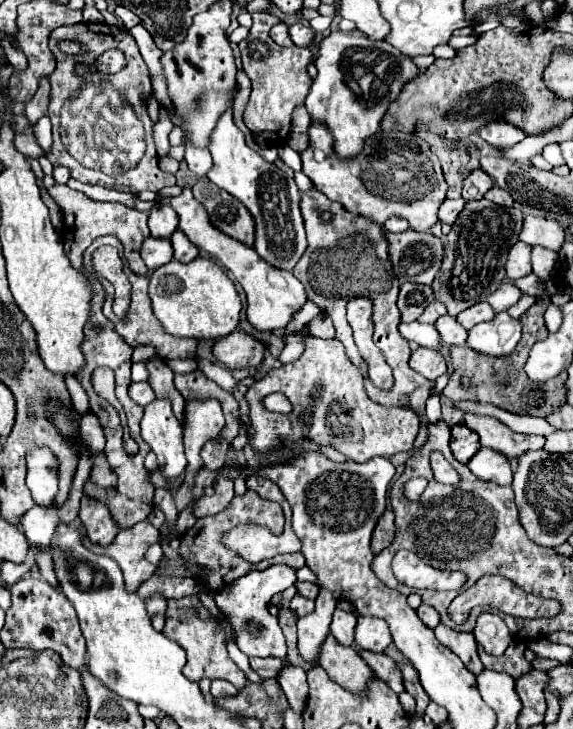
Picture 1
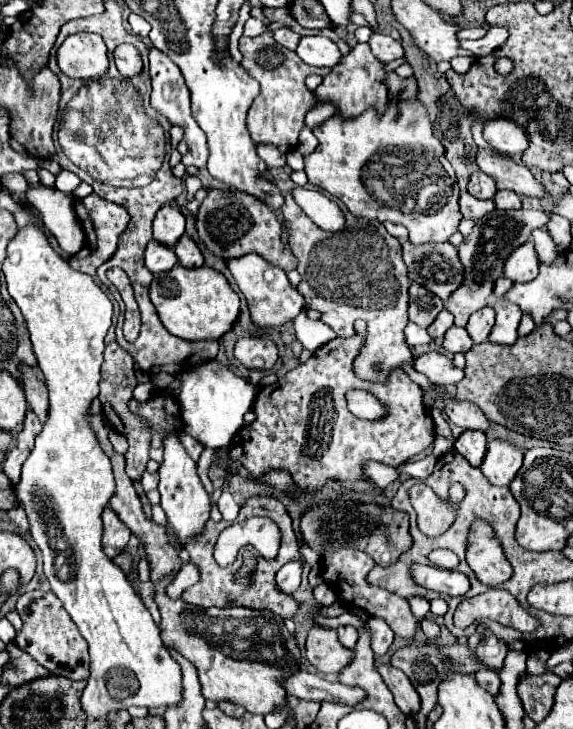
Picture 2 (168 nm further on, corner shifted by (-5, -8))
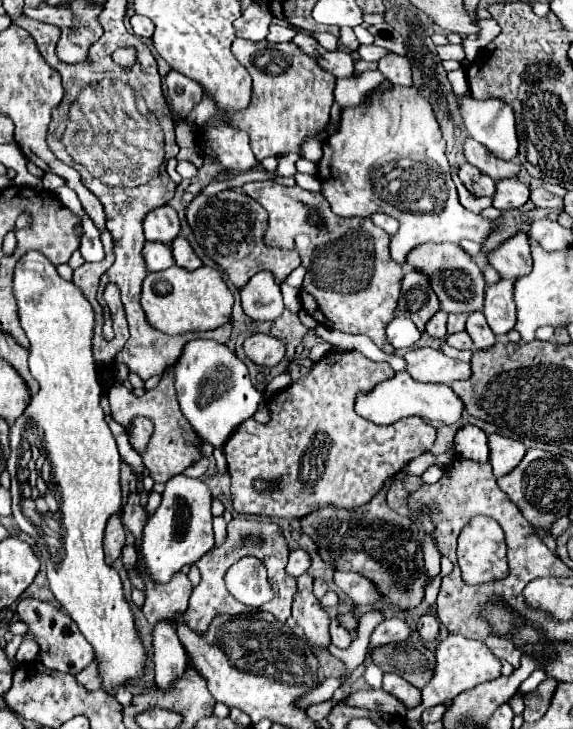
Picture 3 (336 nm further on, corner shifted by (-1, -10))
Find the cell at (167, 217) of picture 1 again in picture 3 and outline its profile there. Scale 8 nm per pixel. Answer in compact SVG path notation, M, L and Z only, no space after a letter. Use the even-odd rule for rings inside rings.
M162 205L148 213L144 219L144 233L148 241L158 241L170 245L180 233L178 213L170 205Z

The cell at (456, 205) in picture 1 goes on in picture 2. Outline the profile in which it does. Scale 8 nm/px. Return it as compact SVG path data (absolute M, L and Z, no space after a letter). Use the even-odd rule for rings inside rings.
M468 191L460 195L460 211L462 211L464 219L480 219L482 215L486 215L494 209L496 209L496 205L494 205L492 199L482 201L482 199L472 197Z

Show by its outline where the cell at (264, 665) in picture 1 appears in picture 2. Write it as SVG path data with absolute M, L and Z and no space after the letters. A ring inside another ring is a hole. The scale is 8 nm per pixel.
M298 671L290 675L284 681L284 689L288 691L288 695L294 695L304 701L318 701L318 703L334 701L334 703L352 705L352 707L366 697L364 689L342 685L336 679L324 679L320 675L312 675L306 671Z

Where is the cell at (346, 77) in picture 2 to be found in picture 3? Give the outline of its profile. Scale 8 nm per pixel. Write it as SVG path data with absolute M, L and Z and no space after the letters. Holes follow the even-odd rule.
M360 45L358 53L366 61L376 61L376 59L382 59L382 55L386 55L388 51L382 47L376 47L376 45Z

